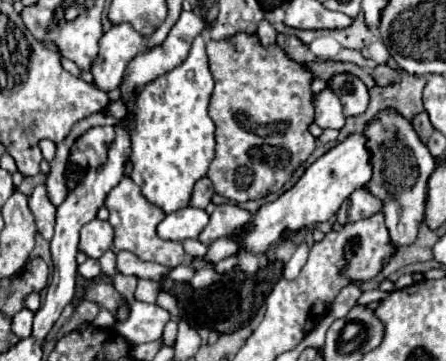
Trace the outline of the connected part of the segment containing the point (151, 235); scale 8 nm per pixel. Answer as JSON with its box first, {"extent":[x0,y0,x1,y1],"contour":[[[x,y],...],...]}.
{"extent":[105,175,187,267],"contour":[[[125,175],[117,187],[113,187],[105,199],[105,207],[109,209],[109,223],[115,229],[115,249],[121,251],[131,251],[133,255],[137,255],[141,261],[155,261],[161,265],[169,265],[169,267],[177,267],[187,263],[187,255],[183,251],[183,245],[179,241],[165,241],[161,237],[157,237],[157,225],[161,223],[161,219],[165,217],[165,213],[159,207],[153,207],[143,195],[141,189]]]}

